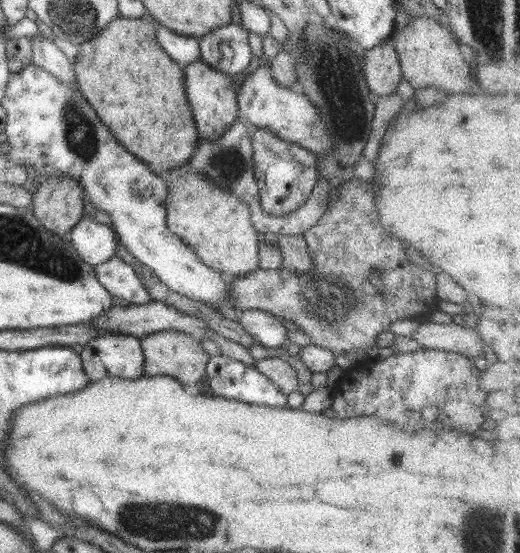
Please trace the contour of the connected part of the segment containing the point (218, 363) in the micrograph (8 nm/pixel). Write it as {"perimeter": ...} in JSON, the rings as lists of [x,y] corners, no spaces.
{"perimeter":[[[220,354],[209,357],[204,378],[209,383],[209,390],[217,397],[227,398],[227,400],[237,400],[245,404],[271,406],[271,408],[287,407],[286,396],[255,367],[247,366]]]}

